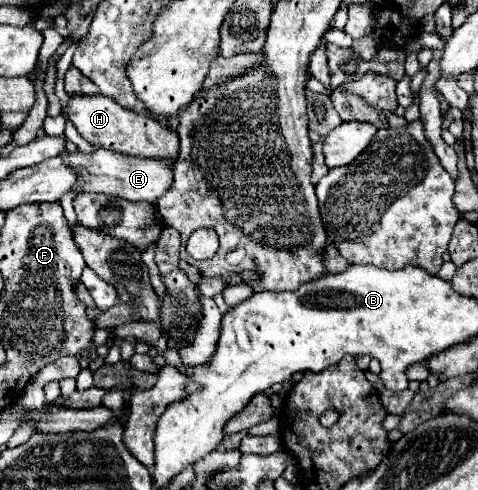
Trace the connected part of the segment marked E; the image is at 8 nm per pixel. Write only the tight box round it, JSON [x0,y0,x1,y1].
[64,148,174,202]

